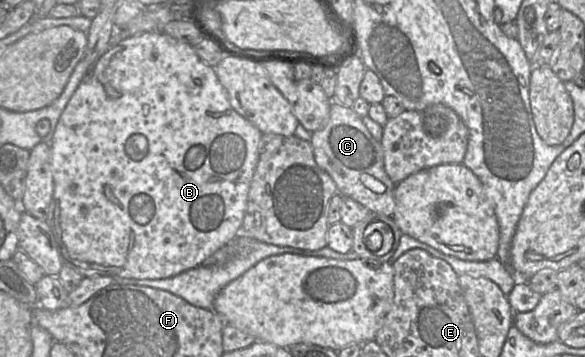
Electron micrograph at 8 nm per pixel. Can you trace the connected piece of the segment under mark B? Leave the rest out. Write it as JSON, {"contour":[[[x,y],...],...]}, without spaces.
{"contour":[[[146,32],[125,38],[121,41],[112,41],[106,52],[86,69],[81,82],[69,99],[56,124],[56,128],[50,142],[54,194],[49,207],[47,221],[45,222],[53,231],[62,264],[74,269],[83,277],[109,276],[134,279],[169,278],[198,267],[204,262],[204,260],[242,232],[242,223],[246,212],[248,193],[259,160],[261,137],[262,133],[251,122],[243,118],[232,108],[228,99],[228,94],[218,80],[215,70],[200,60],[191,45],[175,40],[162,32]]]}

